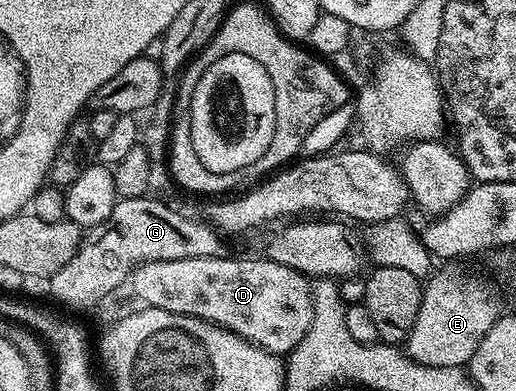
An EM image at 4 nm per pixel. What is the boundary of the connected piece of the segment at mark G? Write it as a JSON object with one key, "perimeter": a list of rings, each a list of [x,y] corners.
{"perimeter":[[[151,195],[117,199],[110,218],[83,233],[80,248],[55,274],[47,277],[46,292],[57,305],[68,308],[92,308],[104,300],[133,270],[149,260],[185,260],[199,256],[219,256],[225,251],[221,233],[203,219],[195,220]]]}

